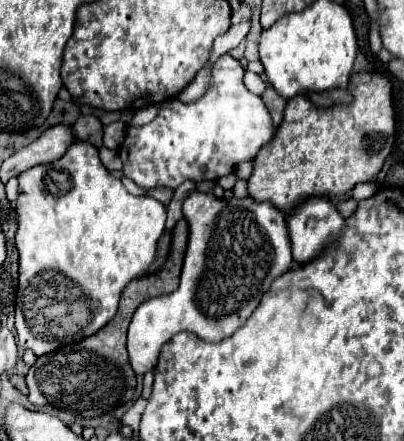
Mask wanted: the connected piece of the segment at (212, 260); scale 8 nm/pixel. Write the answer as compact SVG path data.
M194 190L182 204L182 215L185 220L188 220L188 224L190 224L190 238L188 238L188 250L186 250L186 258L184 258L182 276L180 276L180 286L178 286L176 292L172 292L172 294L168 294L168 296L156 296L156 298L150 298L150 300L142 302L142 304L138 306L138 310L134 312L134 318L132 318L130 328L128 328L128 354L130 354L132 370L134 370L136 374L146 374L148 370L152 370L152 368L158 364L158 356L160 356L162 346L164 346L174 334L178 334L178 332L194 332L198 338L208 340L208 342L220 342L220 340L232 336L232 334L248 320L248 316L256 310L256 306L260 304L262 294L270 288L270 284L272 284L278 276L286 274L286 272L292 268L292 262L294 262L294 260L292 260L292 244L290 244L290 234L288 234L286 216L284 216L280 210L276 210L272 204L258 204L258 202L254 202L252 198L242 198L242 200L238 200L238 198L234 198L234 196L232 196L230 200L226 200L226 198L218 200L214 194L204 194L204 192Z

